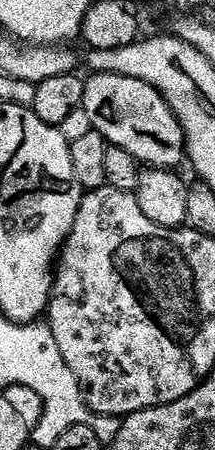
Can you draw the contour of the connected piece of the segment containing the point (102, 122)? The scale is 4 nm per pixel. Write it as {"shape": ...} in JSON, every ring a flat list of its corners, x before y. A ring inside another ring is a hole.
{"shape":[[107,71,91,76,86,79,82,108,88,113,88,121,92,121,94,130,101,133,112,147,128,149,139,164,181,168,188,155,186,134,160,92,144,81,136,81,136,77,113,75]]}

